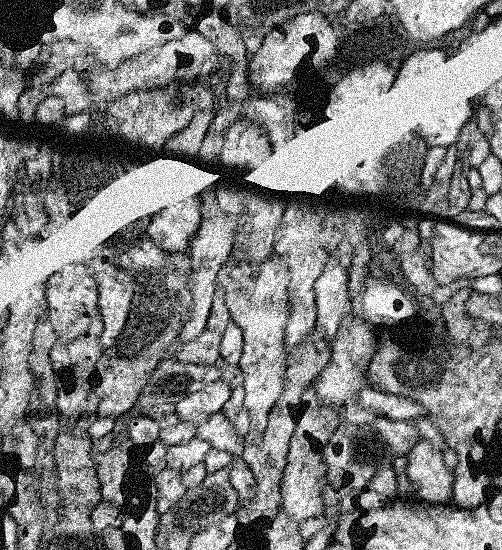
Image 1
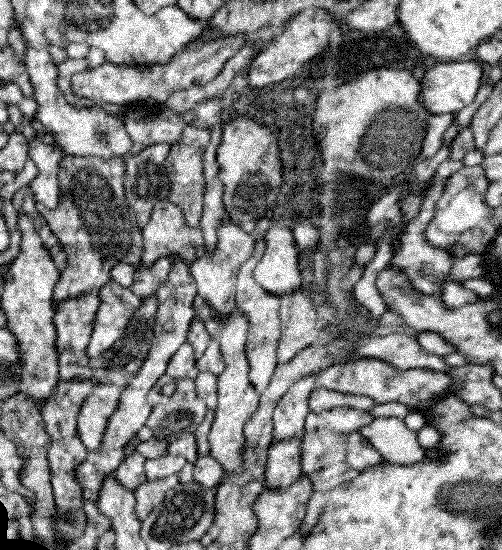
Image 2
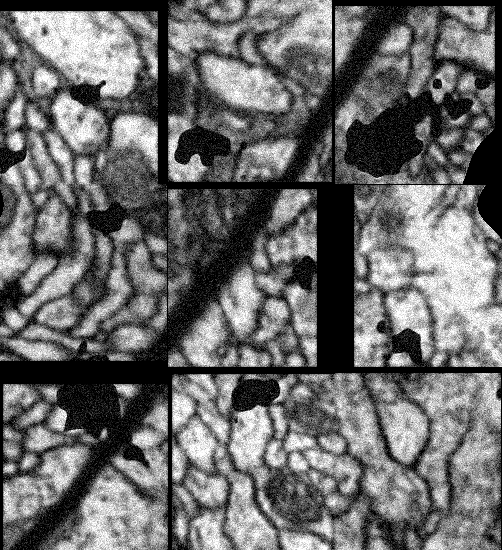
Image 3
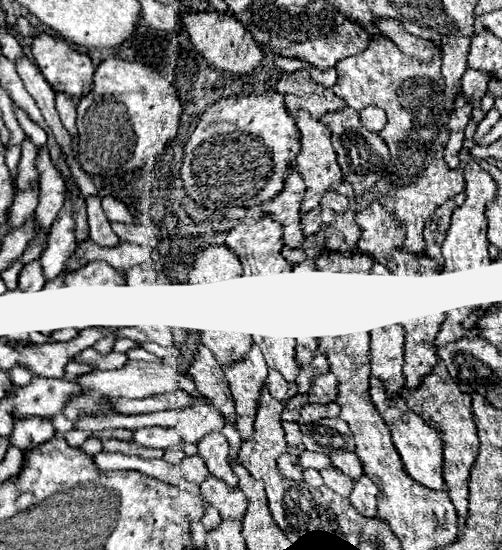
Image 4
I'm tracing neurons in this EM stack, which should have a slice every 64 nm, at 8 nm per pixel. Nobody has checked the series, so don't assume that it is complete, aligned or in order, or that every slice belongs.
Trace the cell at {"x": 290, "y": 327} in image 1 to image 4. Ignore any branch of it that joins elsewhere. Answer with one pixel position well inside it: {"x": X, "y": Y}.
{"x": 244, "y": 381}

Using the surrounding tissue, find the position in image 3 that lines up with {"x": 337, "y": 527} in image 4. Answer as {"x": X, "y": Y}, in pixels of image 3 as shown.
{"x": 320, "y": 507}

